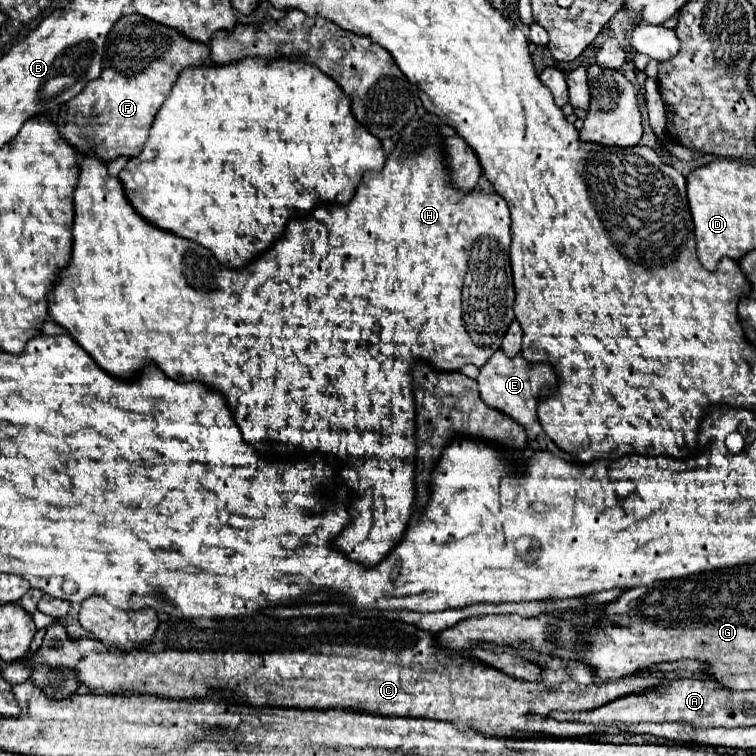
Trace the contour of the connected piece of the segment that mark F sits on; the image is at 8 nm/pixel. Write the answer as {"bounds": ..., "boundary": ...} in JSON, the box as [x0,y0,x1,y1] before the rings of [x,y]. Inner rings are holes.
{"bounds":[57,14,209,162],"boundary":[[[125,14],[107,36],[101,76],[87,82],[71,102],[61,106],[57,118],[61,136],[79,152],[95,150],[105,162],[117,156],[137,156],[179,72],[193,64],[205,64],[209,56],[209,44],[189,40],[179,30],[159,26],[159,22],[151,22],[141,14]]]}

